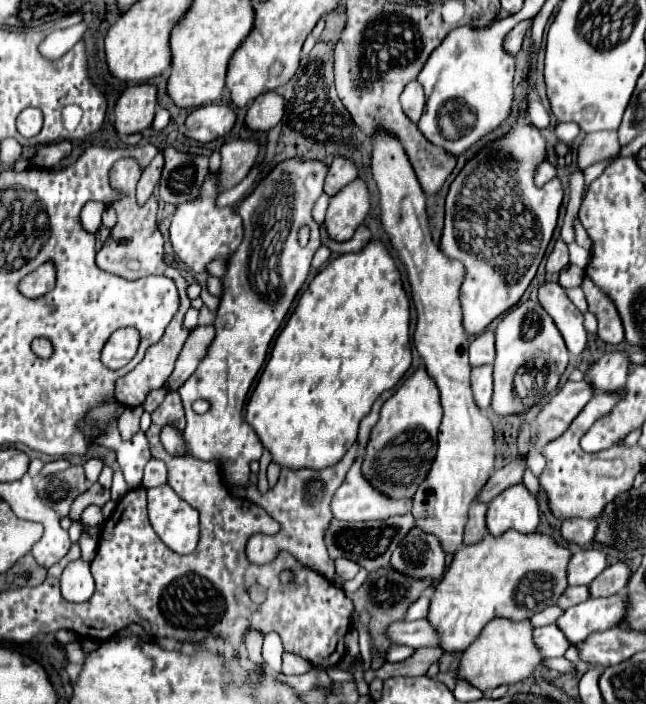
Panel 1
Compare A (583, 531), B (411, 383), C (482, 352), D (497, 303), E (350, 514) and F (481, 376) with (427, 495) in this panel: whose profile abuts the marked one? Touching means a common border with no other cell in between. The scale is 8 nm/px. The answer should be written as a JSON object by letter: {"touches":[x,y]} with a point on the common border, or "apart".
{"A":"apart","B":{"touches":[438,428]},"C":{"touches":[467,354]},"D":{"touches":[460,287]},"E":{"touches":[413,505]},"F":{"touches":[472,396]}}

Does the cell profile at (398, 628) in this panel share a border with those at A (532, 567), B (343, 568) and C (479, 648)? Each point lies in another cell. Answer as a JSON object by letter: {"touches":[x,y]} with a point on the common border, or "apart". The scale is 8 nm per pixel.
{"A":{"touches":[437,631]},"B":"apart","C":"apart"}

